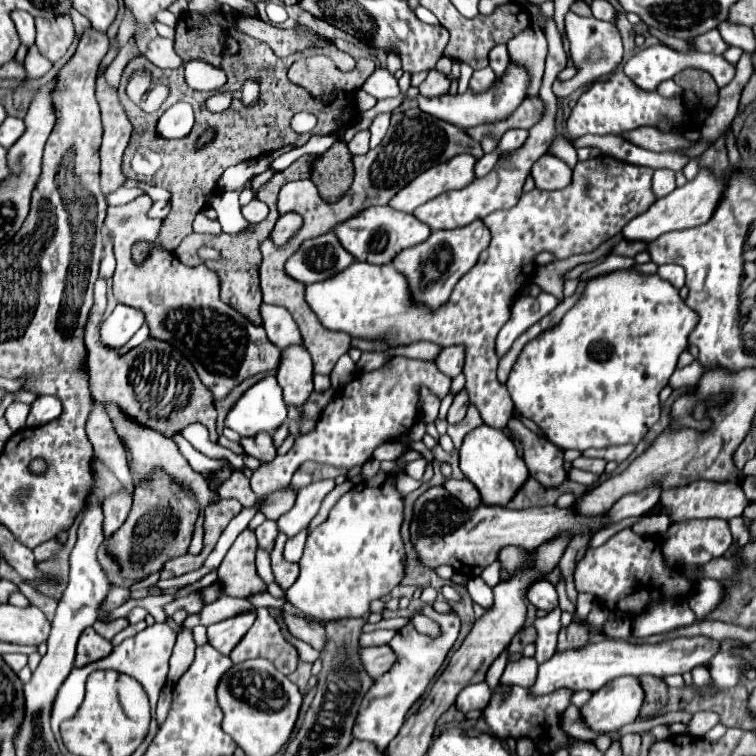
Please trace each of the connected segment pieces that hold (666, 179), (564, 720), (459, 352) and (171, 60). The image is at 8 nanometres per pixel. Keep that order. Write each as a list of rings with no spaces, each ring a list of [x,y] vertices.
[[[657,169],[653,175],[653,193],[655,197],[665,197],[675,189],[675,171],[671,169]]]
[[[573,704],[565,710],[561,717],[562,729],[571,737],[593,740],[602,733],[591,730],[581,719],[580,710]]]
[[[455,345],[455,347],[445,347],[443,351],[439,351],[439,355],[435,357],[435,365],[439,367],[441,373],[445,373],[447,377],[457,377],[463,369],[463,347]]]
[[[157,37],[157,39],[149,41],[147,53],[151,57],[151,63],[155,63],[157,67],[181,67],[183,65],[183,61],[179,59],[179,55],[173,49],[171,39]]]

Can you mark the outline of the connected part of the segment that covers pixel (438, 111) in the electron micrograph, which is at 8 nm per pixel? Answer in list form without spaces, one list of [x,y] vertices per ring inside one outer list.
[[[509,63],[503,77],[499,77],[483,93],[473,93],[471,89],[467,89],[467,93],[463,93],[463,95],[459,95],[459,93],[455,93],[455,95],[447,93],[447,95],[439,95],[439,97],[417,95],[417,103],[425,113],[431,113],[433,117],[443,119],[451,125],[457,125],[459,129],[469,129],[469,127],[475,127],[481,123],[495,123],[495,121],[503,121],[505,117],[509,117],[525,101],[529,85],[531,85],[531,73],[523,65]]]

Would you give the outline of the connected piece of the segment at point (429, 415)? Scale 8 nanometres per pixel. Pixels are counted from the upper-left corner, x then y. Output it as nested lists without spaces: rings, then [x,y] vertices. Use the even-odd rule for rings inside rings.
[[[421,387],[421,403],[419,403],[419,413],[421,413],[421,421],[425,423],[433,423],[437,419],[437,411],[439,411],[439,399],[435,395],[429,393],[427,387]]]

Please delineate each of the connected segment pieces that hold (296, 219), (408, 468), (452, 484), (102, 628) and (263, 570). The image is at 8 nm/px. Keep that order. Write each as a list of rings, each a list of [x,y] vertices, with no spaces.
[[[299,213],[279,215],[275,227],[269,233],[269,239],[275,243],[275,247],[283,247],[283,245],[289,243],[291,237],[297,235],[299,227],[301,227],[301,215]]]
[[[427,459],[407,461],[407,463],[403,463],[403,473],[421,481],[423,479],[423,473],[425,473],[425,465],[427,465]]]
[[[447,479],[445,489],[455,495],[465,507],[477,507],[481,505],[481,497],[477,487],[469,479]]]
[[[123,617],[123,619],[115,619],[115,621],[103,622],[101,620],[97,620],[93,629],[101,635],[101,637],[105,637],[105,639],[111,639],[115,633],[119,633],[121,629],[125,629],[129,625],[129,621]]]
[[[259,549],[257,553],[257,573],[261,575],[263,583],[265,585],[271,585],[275,579],[273,579],[273,573],[271,573],[271,561],[269,561],[269,555],[265,551]]]

